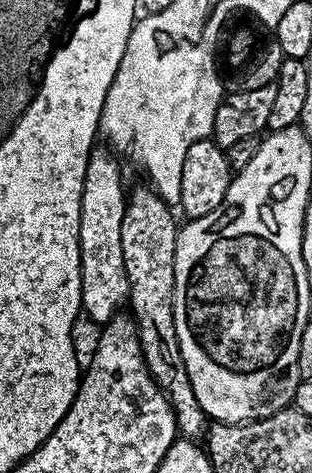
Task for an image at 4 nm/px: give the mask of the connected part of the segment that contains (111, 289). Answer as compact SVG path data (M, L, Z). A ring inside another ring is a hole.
M106 146L94 148L85 169L85 185L81 193L81 229L79 230L79 252L81 253L81 311L88 315L96 325L108 323L120 314L119 307L128 302L127 274L125 261L121 253L121 221L125 217L127 195L123 191L123 171L119 168L120 160Z

